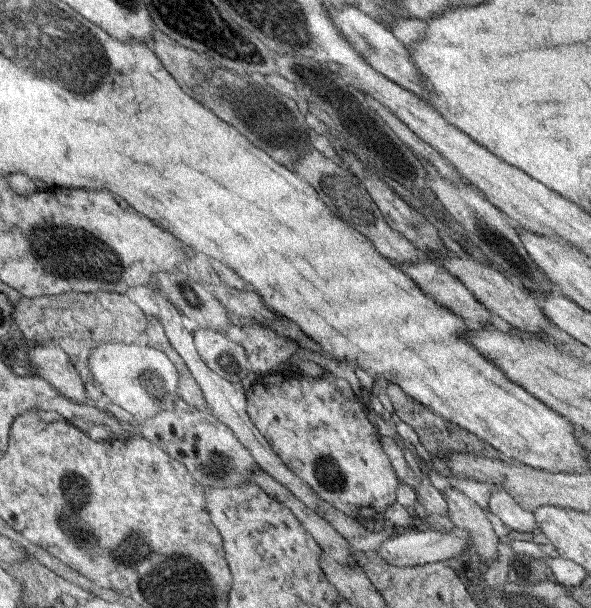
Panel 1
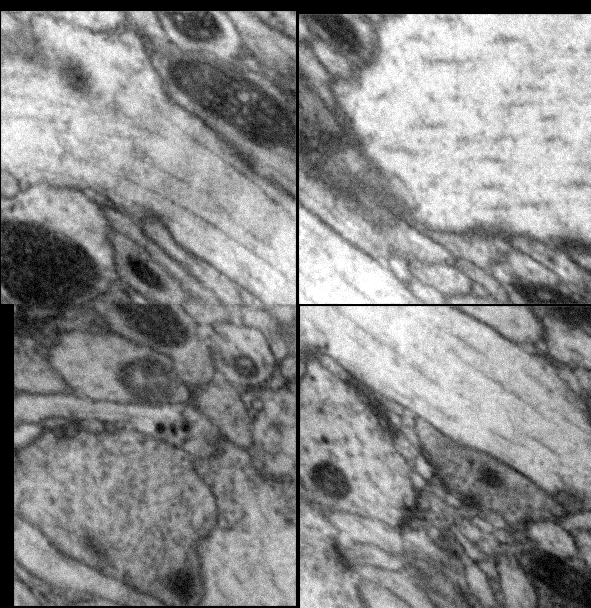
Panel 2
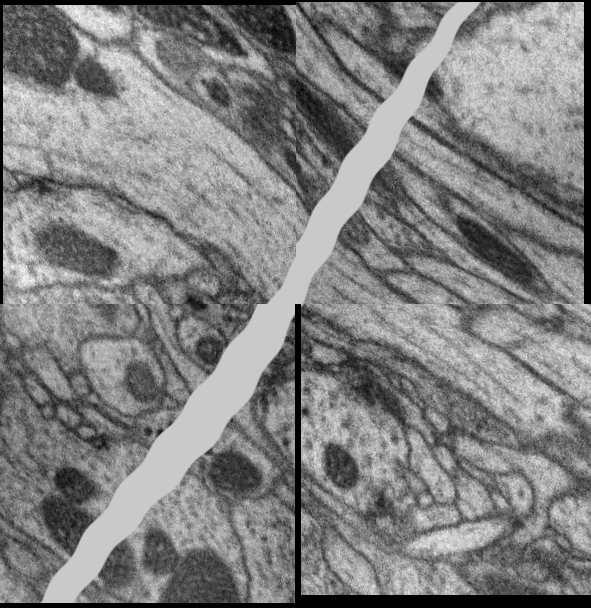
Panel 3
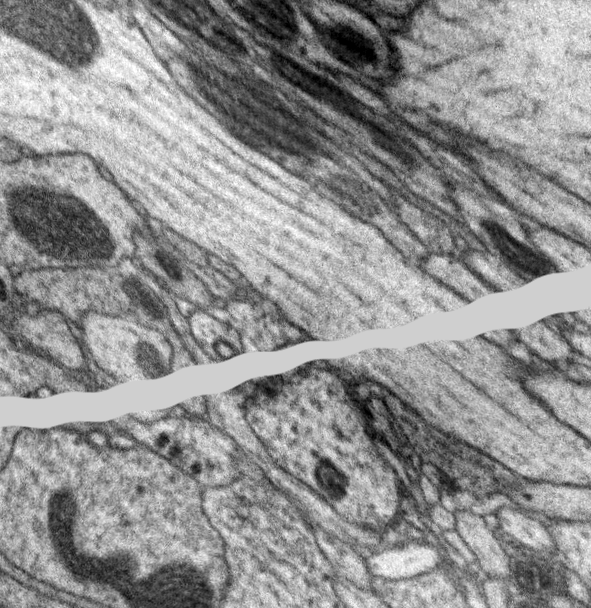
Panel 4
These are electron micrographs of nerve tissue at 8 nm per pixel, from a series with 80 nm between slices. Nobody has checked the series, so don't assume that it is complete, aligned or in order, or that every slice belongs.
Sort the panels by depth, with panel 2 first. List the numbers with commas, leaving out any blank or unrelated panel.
2, 4, 1, 3

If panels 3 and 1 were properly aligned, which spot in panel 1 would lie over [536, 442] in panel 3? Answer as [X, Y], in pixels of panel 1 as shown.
[510, 447]

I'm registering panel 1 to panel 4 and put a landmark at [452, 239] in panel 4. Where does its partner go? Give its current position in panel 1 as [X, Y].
[455, 254]

